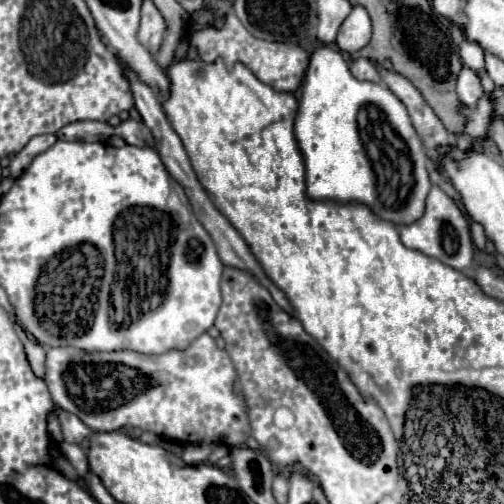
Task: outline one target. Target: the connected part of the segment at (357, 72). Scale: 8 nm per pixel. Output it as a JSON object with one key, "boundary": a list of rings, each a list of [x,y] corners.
{"boundary":[[[357,58],[351,62],[351,74],[357,80],[369,80],[369,82],[381,82],[381,74],[375,68],[375,64],[369,58]]]}

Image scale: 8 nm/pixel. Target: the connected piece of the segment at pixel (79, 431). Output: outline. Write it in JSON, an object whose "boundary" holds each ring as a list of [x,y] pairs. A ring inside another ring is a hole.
{"boundary":[[[61,410],[59,422],[61,422],[63,438],[69,444],[81,444],[85,440],[85,436],[91,434],[91,428],[89,426],[85,426],[77,416],[73,416],[73,414],[65,412],[65,410]]]}

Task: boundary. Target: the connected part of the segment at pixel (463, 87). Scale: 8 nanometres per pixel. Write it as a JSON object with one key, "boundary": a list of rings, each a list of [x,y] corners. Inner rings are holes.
{"boundary":[[[469,68],[461,70],[459,80],[457,80],[457,96],[465,108],[477,106],[477,100],[483,96],[483,88],[481,88],[479,76],[473,70],[469,70]]]}

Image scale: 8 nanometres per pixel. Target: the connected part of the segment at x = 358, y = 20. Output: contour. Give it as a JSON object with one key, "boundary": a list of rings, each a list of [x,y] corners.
{"boundary":[[[355,6],[339,28],[337,46],[339,46],[339,50],[353,54],[353,52],[359,52],[363,46],[367,46],[369,40],[371,40],[369,14],[365,12],[365,8]]]}

